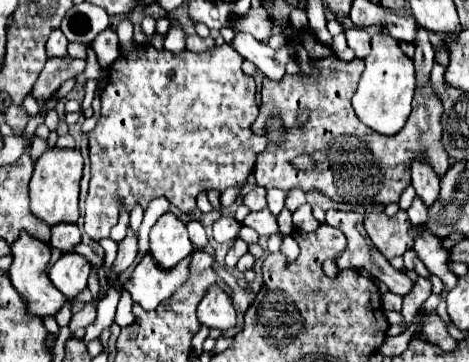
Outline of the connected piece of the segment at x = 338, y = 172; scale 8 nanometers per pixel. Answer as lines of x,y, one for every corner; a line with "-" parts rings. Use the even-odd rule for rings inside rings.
309,31
295,33
287,43
293,47
301,71
297,75
285,75
281,83
263,79
261,107
251,129
255,135
263,135
265,119
273,113
279,113
285,121
285,127
293,131
291,143
285,143
277,149
269,145
265,151
257,155
253,171
257,185
263,185
267,189
277,187
285,191
299,187
303,191
321,191
333,201
387,205
399,201
401,191
411,183
409,167
413,157
427,155
437,175
445,175
449,161
445,155
441,131
441,101
437,99
437,93
431,89
431,81
415,87
413,111
405,127
397,135
377,135
357,119
351,107
351,97
357,89
357,81
363,71
363,61
341,61
327,45
319,43
-
301,51
323,51
323,57
315,59
307,53
301,55
-
301,109
309,111
309,119
303,127
297,125
297,113
-
301,153
311,153
315,157
317,167
311,173
299,171
289,163
291,157
297,157

